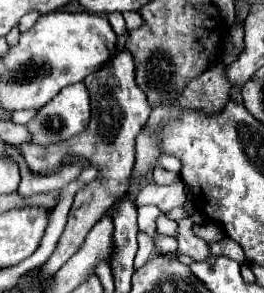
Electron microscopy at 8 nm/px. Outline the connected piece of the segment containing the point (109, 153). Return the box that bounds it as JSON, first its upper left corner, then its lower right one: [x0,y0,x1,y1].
[17,50,151,276]

